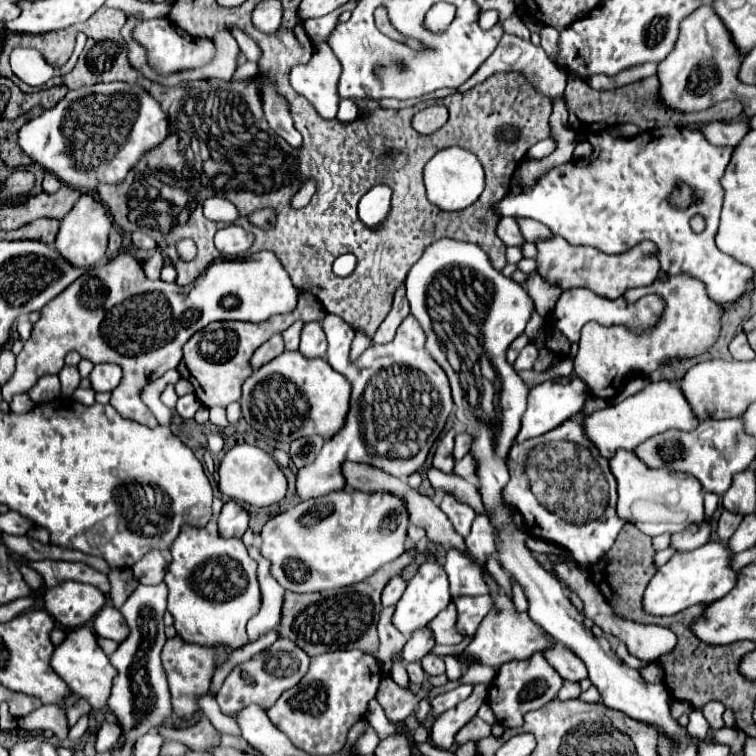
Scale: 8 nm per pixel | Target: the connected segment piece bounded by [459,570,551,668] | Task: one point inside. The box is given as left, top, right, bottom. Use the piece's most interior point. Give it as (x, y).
(506, 634)

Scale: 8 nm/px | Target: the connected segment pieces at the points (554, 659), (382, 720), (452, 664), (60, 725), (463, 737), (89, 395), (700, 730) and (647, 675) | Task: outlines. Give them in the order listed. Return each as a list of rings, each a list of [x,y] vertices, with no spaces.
[[[553,642],[547,650],[543,650],[543,656],[563,678],[571,682],[581,682],[583,678],[587,678],[587,668],[583,660],[567,650],[561,642]]]
[[[371,700],[371,702],[369,702],[367,720],[369,720],[369,724],[377,730],[379,738],[385,738],[387,734],[393,734],[393,732],[395,732],[395,726],[387,724],[387,716],[385,716],[385,712],[383,712],[383,708],[381,708],[381,704],[379,704],[377,700]]]
[[[445,656],[443,658],[445,660],[445,666],[447,666],[447,676],[449,676],[449,680],[459,680],[461,678],[461,664],[457,662],[457,658],[453,658],[453,656]]]
[[[49,704],[41,706],[39,710],[31,712],[29,716],[19,720],[19,726],[23,730],[53,730],[57,738],[67,738],[69,734],[69,722],[67,722],[67,712],[59,704]]]
[[[475,716],[457,732],[455,742],[465,744],[469,740],[479,740],[479,738],[487,738],[487,736],[491,736],[491,726],[487,722],[483,722],[479,716]]]
[[[77,388],[73,394],[73,400],[77,400],[83,406],[91,406],[95,402],[95,392],[93,390],[85,390],[85,388]]]
[[[693,710],[689,714],[689,724],[687,724],[687,734],[691,734],[691,738],[705,738],[709,730],[707,720],[703,718],[701,710]]]
[[[651,666],[651,668],[645,668],[645,670],[641,670],[641,674],[643,674],[643,678],[647,680],[647,682],[651,682],[651,684],[661,684],[663,682],[663,670],[659,668],[659,666]]]

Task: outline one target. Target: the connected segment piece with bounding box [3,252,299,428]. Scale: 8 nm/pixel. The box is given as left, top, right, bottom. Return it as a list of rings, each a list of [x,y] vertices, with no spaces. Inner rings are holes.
[[[257,252],[237,260],[219,258],[193,282],[193,288],[189,288],[189,292],[185,286],[167,284],[163,280],[149,280],[141,270],[139,262],[131,254],[119,254],[107,264],[101,264],[91,272],[83,274],[79,280],[75,280],[75,284],[71,284],[65,292],[61,292],[41,310],[41,318],[35,322],[31,338],[25,342],[21,354],[17,356],[17,370],[11,376],[11,380],[3,386],[3,400],[11,402],[13,394],[27,392],[37,382],[37,378],[45,374],[59,374],[67,352],[79,352],[93,364],[119,364],[123,368],[123,378],[121,384],[111,391],[109,403],[123,418],[155,428],[157,420],[141,402],[139,392],[147,382],[151,382],[151,378],[163,376],[167,370],[179,366],[183,358],[183,346],[195,332],[203,330],[211,322],[243,320],[257,324],[265,322],[275,314],[289,314],[297,306],[297,296],[297,288],[291,284],[289,274],[285,272],[285,268],[273,252]]]

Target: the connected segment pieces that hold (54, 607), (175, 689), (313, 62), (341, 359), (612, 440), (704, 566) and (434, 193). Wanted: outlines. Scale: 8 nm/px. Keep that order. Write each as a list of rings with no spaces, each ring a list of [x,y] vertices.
[[[63,582],[43,594],[47,612],[65,628],[79,628],[89,624],[105,606],[107,598],[91,584]]]
[[[175,636],[169,638],[163,646],[161,652],[161,662],[163,662],[163,670],[167,670],[167,682],[171,686],[171,702],[175,706],[175,714],[183,720],[189,720],[195,712],[197,712],[197,696],[207,694],[209,684],[211,684],[211,676],[213,676],[213,664],[215,664],[215,654],[213,650],[207,646],[199,646],[199,644],[189,644],[183,642],[183,638]]]
[[[321,42],[315,46],[315,52],[307,64],[295,66],[291,70],[291,86],[309,98],[309,102],[315,106],[315,110],[323,118],[335,118],[337,106],[339,106],[339,74],[341,66],[327,42]]]
[[[327,314],[323,330],[329,340],[329,350],[325,354],[327,362],[353,386],[351,410],[343,430],[323,444],[315,462],[299,468],[297,496],[301,502],[345,488],[341,464],[349,458],[349,450],[361,450],[361,462],[381,468],[397,478],[407,478],[417,472],[425,464],[433,442],[439,438],[455,406],[447,376],[427,354],[427,336],[411,314],[401,322],[389,344],[373,344],[357,360],[351,360],[351,344],[337,348],[337,334],[345,334],[345,320]]]
[[[659,380],[659,382],[647,384],[641,392],[629,396],[627,400],[615,406],[599,410],[591,416],[583,416],[583,424],[589,440],[599,448],[599,452],[605,458],[611,458],[615,450],[619,448],[635,450],[639,442],[645,442],[647,438],[655,434],[663,434],[667,430],[691,432],[695,430],[697,424],[701,424],[701,420],[695,418],[691,404],[687,402],[687,398],[683,398],[683,390],[679,390],[679,384],[675,384],[673,380]]]
[[[707,542],[697,550],[675,554],[651,578],[643,596],[645,612],[653,616],[673,616],[693,604],[699,602],[711,604],[727,596],[737,582],[737,572],[731,568],[731,564],[733,564],[733,554],[727,550],[727,544],[723,542]]]
[[[449,146],[439,150],[423,168],[423,184],[427,190],[427,200],[441,210],[463,210],[471,206],[484,190],[484,170],[478,158],[469,150]]]

